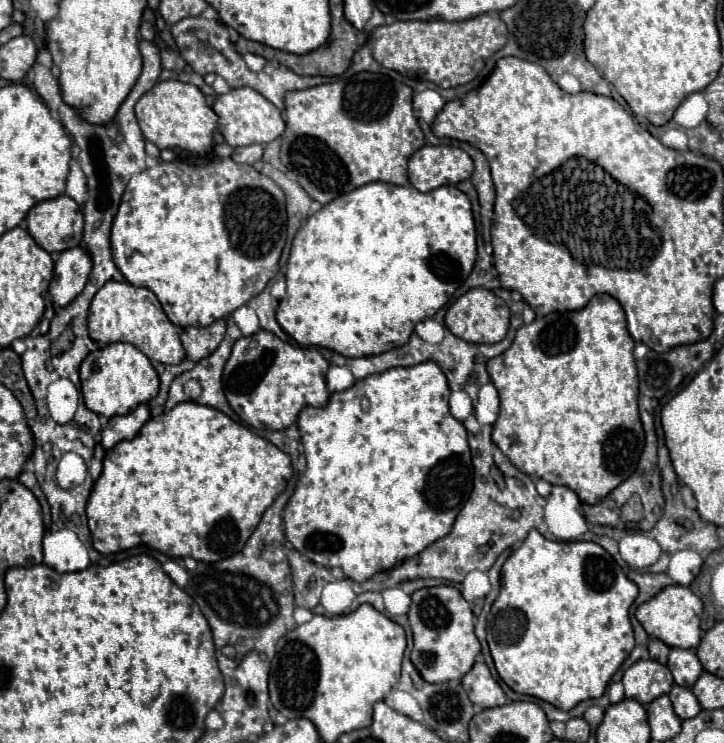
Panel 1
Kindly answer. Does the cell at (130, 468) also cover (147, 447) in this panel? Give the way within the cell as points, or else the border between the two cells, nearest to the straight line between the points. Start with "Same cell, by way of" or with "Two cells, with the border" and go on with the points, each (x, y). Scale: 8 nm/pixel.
Same cell, by way of (128, 466), (140, 448)

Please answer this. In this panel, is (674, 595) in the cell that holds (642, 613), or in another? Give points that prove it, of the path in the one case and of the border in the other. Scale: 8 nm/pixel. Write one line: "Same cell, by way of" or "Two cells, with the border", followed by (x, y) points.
Same cell, by way of (643, 612), (665, 598)

